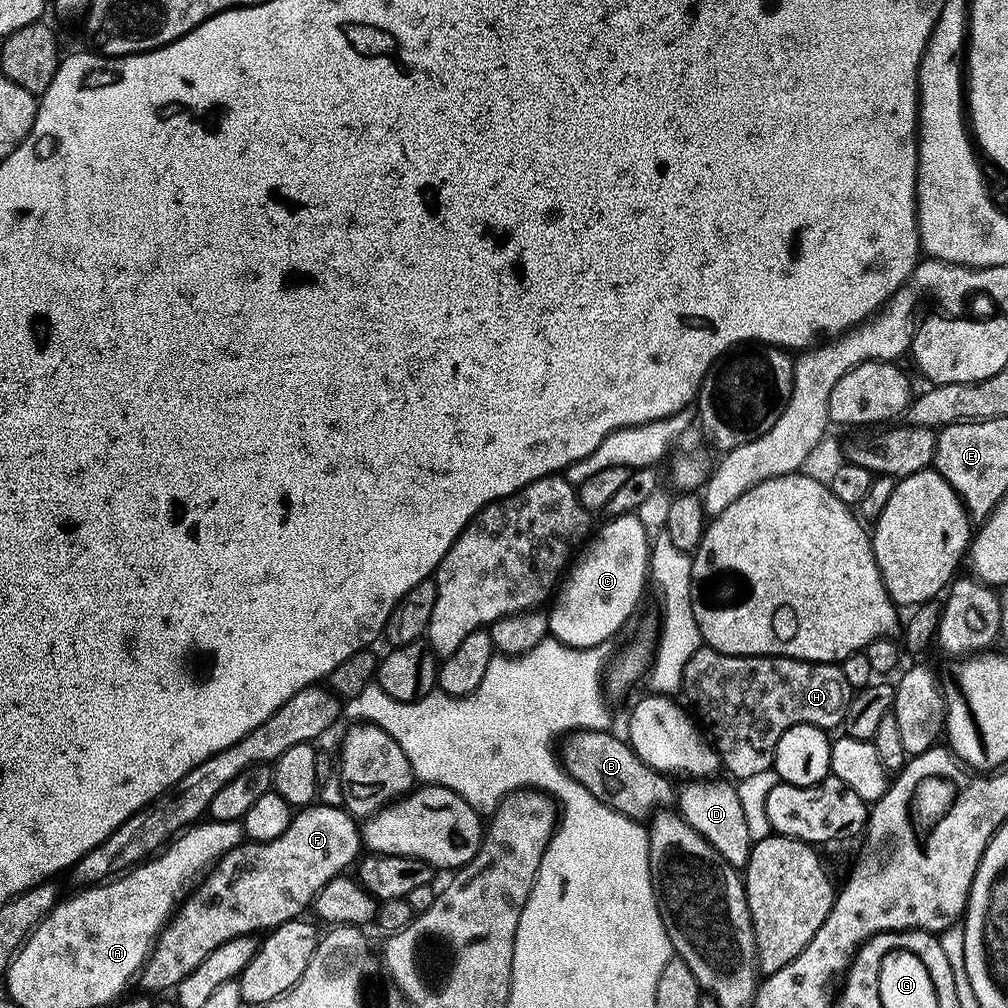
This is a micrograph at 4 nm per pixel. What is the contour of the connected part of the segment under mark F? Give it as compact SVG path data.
M317 802L311 808L305 808L297 811L292 818L290 830L286 830L286 834L282 834L282 838L278 838L274 842L266 842L265 844L253 844L245 842L240 848L230 850L228 854L217 861L216 865L202 880L196 885L194 891L179 905L178 911L165 926L164 931L159 935L159 940L152 949L151 956L148 957L144 969L138 977L138 984L141 984L148 992L168 992L179 989L180 984L190 978L190 974L194 974L194 970L198 970L198 966L202 966L202 962L206 962L206 958L210 958L210 954L214 954L214 950L218 950L218 946L226 946L226 942L234 942L243 936L255 937L256 932L259 934L267 934L274 928L281 928L283 924L289 924L292 920L301 919L305 915L304 911L311 909L316 902L316 896L319 894L331 880L336 876L347 873L348 867L355 865L362 856L362 828L358 823L357 817L343 807L331 808L328 804Z

